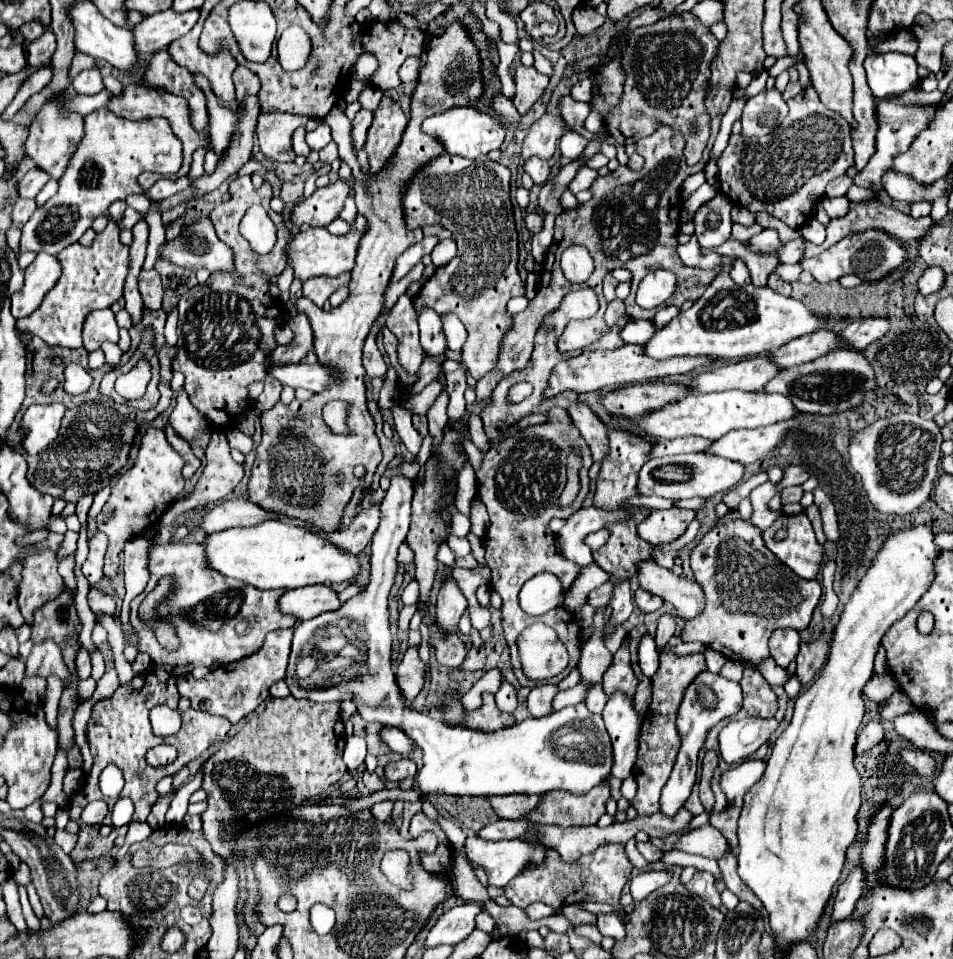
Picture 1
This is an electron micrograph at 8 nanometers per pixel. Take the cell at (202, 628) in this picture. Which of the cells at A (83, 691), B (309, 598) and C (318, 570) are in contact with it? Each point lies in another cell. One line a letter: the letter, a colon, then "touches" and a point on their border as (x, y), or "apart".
A: apart
B: touches (280, 609)
C: touches (233, 578)

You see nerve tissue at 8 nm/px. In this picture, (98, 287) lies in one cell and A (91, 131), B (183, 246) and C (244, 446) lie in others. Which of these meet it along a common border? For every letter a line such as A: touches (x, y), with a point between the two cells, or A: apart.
A: touches (66, 246)
B: apart
C: apart

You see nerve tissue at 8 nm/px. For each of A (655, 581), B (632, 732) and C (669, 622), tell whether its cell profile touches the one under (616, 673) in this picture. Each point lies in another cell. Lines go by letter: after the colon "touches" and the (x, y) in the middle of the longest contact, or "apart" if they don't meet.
A: apart
B: touches (622, 692)
C: apart

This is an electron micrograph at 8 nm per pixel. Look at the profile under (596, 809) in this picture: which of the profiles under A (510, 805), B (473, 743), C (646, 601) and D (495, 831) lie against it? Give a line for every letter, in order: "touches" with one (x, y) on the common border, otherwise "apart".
A: touches (532, 809)
B: touches (574, 793)
C: apart
D: touches (526, 821)

